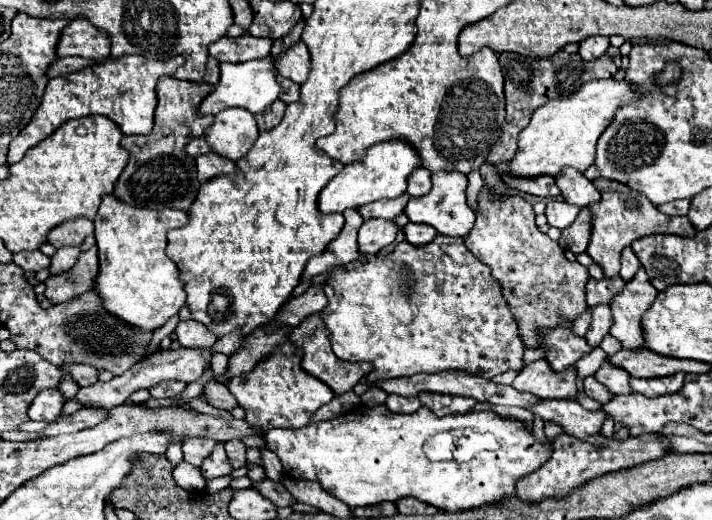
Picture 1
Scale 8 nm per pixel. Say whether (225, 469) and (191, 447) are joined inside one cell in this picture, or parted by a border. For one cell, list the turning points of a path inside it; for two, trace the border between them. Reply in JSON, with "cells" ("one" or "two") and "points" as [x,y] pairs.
{"cells":"two","points":[[200,467],[204,463],[204,460],[210,455],[210,452],[212,452],[212,450],[214,449],[216,441]]}

